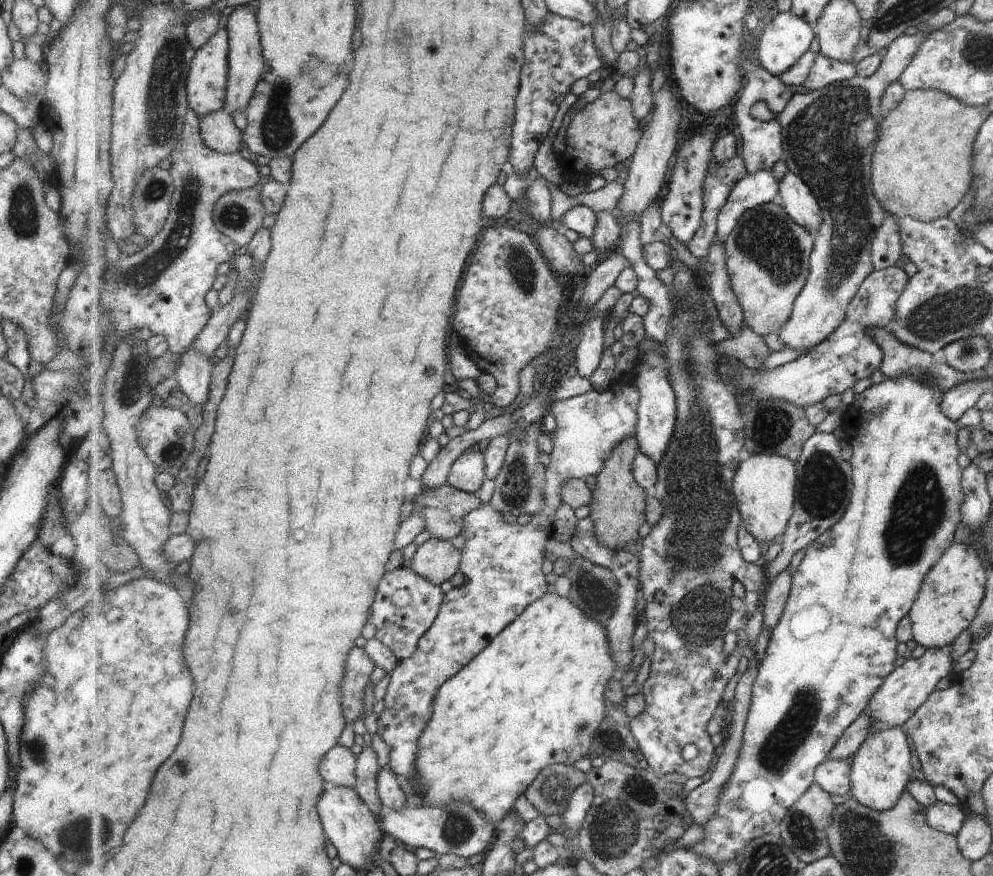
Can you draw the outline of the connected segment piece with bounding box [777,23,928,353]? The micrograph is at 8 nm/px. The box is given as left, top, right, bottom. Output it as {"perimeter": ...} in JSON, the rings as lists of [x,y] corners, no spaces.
{"perimeter":[[[921,23],[911,30],[903,33],[896,37],[895,40],[887,47],[887,51],[882,58],[881,66],[879,70],[872,74],[870,77],[860,77],[859,75],[851,79],[843,79],[841,82],[834,82],[825,88],[809,91],[806,94],[795,93],[791,100],[789,101],[788,107],[779,115],[777,118],[780,120],[783,126],[783,156],[781,160],[786,166],[788,172],[797,174],[807,187],[812,188],[813,194],[817,197],[817,200],[820,201],[820,205],[823,211],[823,224],[821,225],[819,236],[816,239],[816,247],[810,256],[810,273],[808,276],[808,282],[805,283],[804,290],[801,291],[801,294],[797,297],[796,303],[794,304],[794,309],[792,312],[792,318],[784,324],[782,330],[779,332],[779,338],[784,343],[784,346],[791,348],[793,350],[803,350],[805,353],[809,352],[812,348],[815,348],[818,344],[827,340],[833,332],[840,327],[840,324],[844,322],[846,315],[848,314],[848,307],[852,304],[853,298],[857,296],[857,293],[860,291],[860,286],[868,279],[868,276],[874,271],[874,266],[872,263],[872,246],[877,233],[880,231],[881,225],[884,223],[884,218],[887,216],[886,212],[883,210],[880,200],[875,196],[874,188],[872,185],[872,162],[873,155],[875,154],[875,147],[877,139],[879,138],[880,123],[878,118],[882,116],[881,110],[881,95],[888,84],[895,82],[898,76],[903,72],[903,69],[911,62],[911,59],[915,56],[915,53],[919,50],[920,44],[923,44],[923,41],[928,35],[927,25]]]}

